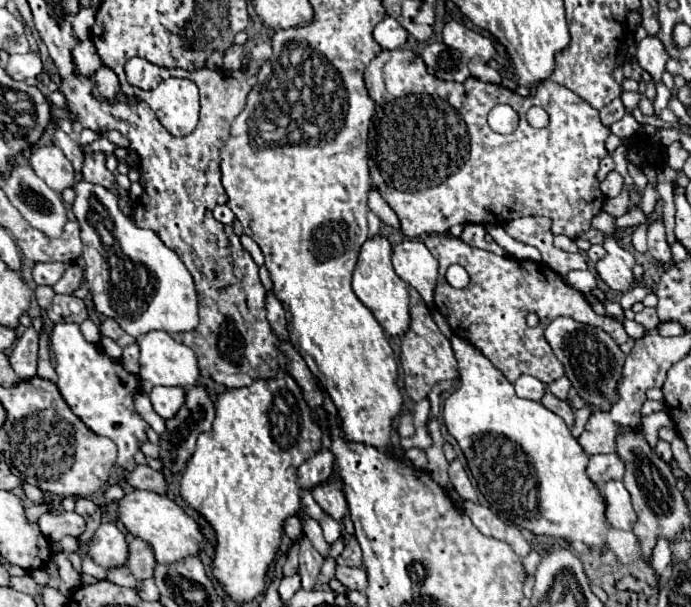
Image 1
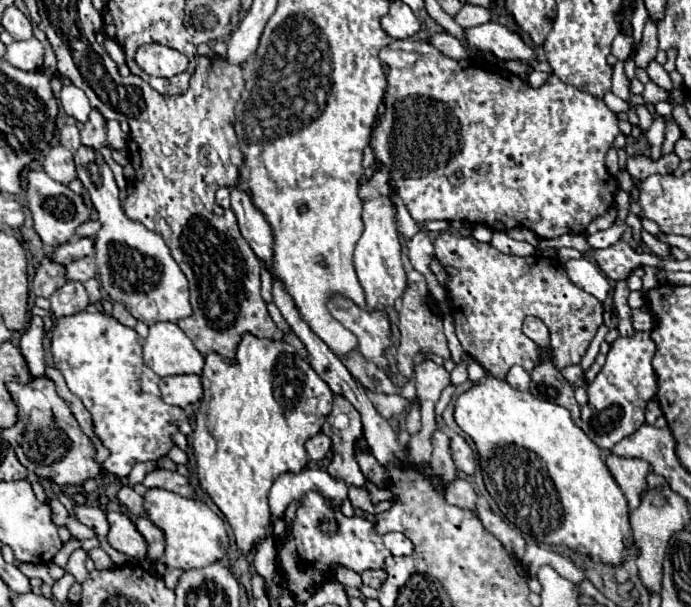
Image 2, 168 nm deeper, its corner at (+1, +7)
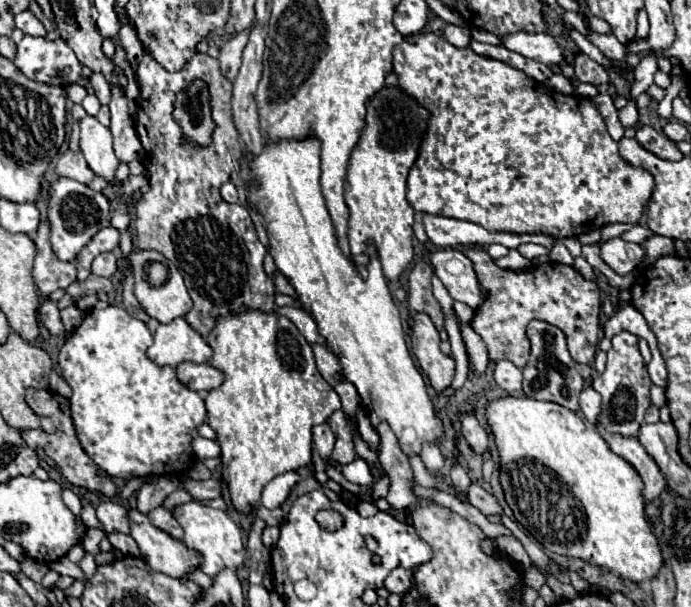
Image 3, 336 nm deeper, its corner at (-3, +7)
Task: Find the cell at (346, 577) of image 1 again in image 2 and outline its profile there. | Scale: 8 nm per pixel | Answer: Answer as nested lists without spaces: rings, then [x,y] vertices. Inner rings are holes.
[[[364,570],[362,574],[362,582],[366,586],[372,586],[372,588],[378,588],[382,584],[382,580],[386,578],[386,572],[384,570]]]

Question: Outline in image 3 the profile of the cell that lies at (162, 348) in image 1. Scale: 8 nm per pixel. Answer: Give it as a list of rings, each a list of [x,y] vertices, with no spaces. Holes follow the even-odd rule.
[[[176,318],[170,324],[160,324],[156,328],[154,344],[148,348],[148,358],[158,366],[208,362],[212,358],[212,348],[184,318]]]

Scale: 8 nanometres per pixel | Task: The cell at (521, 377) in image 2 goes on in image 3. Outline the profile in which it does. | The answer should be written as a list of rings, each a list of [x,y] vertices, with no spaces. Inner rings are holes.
[[[500,360],[494,366],[494,380],[500,388],[504,388],[506,392],[514,392],[514,390],[522,390],[522,370],[516,368],[512,362],[508,360]]]

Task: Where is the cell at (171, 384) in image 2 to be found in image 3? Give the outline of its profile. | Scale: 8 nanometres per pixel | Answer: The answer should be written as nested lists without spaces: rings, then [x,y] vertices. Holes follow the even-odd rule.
[[[182,362],[178,368],[178,378],[182,384],[186,384],[188,388],[202,392],[202,390],[214,390],[224,382],[224,374],[222,370],[214,368],[212,364],[204,362],[204,364],[196,364],[196,362]]]

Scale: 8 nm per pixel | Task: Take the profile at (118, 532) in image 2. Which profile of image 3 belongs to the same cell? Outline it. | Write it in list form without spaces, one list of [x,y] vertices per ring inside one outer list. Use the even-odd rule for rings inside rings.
[[[130,510],[128,518],[132,530],[130,536],[138,542],[142,558],[152,570],[168,574],[170,578],[184,580],[188,572],[200,566],[200,554],[196,554],[196,550],[188,550],[182,540],[176,540],[168,532],[152,526],[148,514]]]

